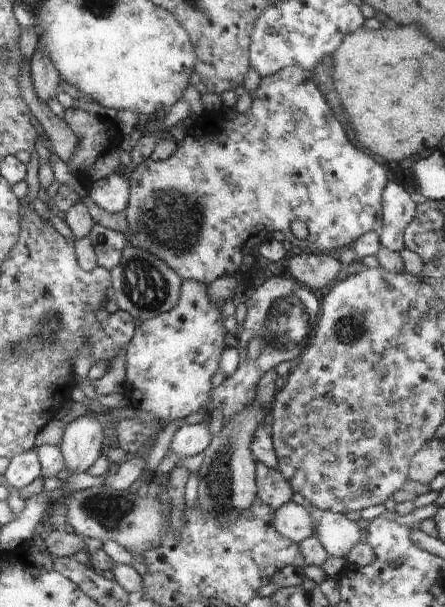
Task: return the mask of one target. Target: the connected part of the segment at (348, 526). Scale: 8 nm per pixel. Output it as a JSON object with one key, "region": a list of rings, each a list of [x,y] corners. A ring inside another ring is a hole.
{"region":[[[325,510],[321,515],[319,522],[315,524],[317,530],[317,539],[323,545],[323,549],[327,551],[329,556],[347,558],[347,554],[351,551],[351,547],[359,543],[361,535],[364,533],[357,525],[356,521],[349,520],[345,515],[333,513]]]}

